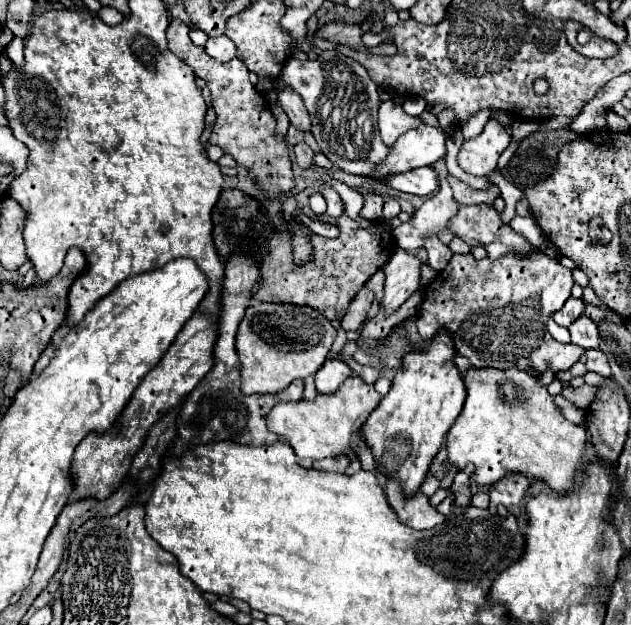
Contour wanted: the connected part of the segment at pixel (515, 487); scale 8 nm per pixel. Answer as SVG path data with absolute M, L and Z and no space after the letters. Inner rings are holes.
M511 473L511 475L499 479L499 483L493 483L489 489L489 497L491 497L489 511L495 513L497 505L503 505L503 507L507 507L507 511L517 515L527 489L529 489L529 479L525 475Z

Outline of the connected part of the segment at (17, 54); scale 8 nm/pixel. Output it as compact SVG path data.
M13 37L13 41L7 45L7 55L13 59L17 67L23 65L23 39Z

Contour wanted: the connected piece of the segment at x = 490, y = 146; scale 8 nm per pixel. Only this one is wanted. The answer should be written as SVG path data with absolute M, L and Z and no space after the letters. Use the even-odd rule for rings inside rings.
M489 119L483 133L467 139L457 155L459 167L471 175L489 175L497 167L499 155L511 143L509 131L495 119Z

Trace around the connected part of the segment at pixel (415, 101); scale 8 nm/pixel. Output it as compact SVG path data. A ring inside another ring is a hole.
M407 97L407 101L403 103L403 111L409 115L415 115L415 117L419 117L425 111L425 107L427 107L427 103L423 97Z

